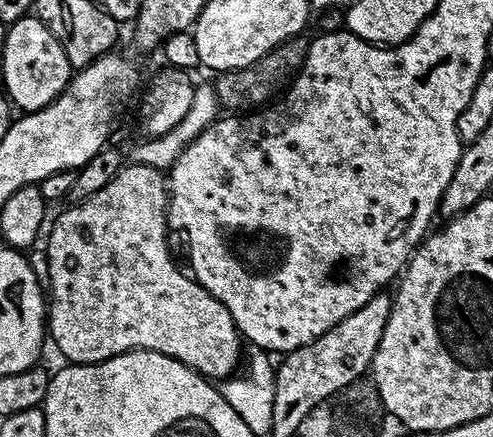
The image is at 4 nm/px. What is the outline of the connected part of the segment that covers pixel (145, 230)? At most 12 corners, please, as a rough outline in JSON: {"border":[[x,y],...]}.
{"border":[[120,169],[45,242],[71,363],[236,374],[229,309],[167,248],[164,172]]}

